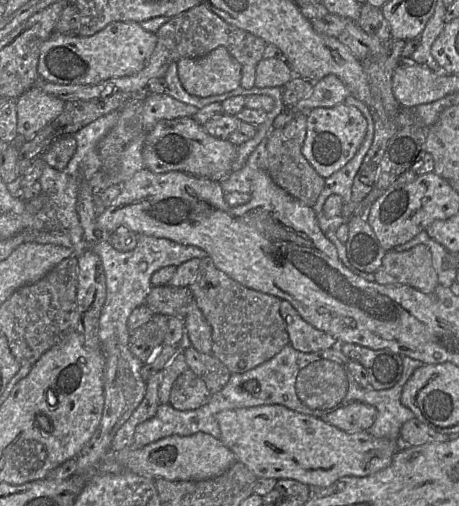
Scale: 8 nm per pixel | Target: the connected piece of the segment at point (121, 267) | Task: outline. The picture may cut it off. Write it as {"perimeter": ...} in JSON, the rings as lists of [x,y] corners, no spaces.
{"perimeter":[[[140,234],[136,247],[127,252],[116,250],[106,239],[99,239],[91,246],[99,256],[106,277],[106,299],[99,318],[99,339],[105,356],[104,408],[94,434],[76,457],[77,475],[96,474],[97,465],[111,452],[110,445],[120,427],[131,417],[143,400],[146,381],[142,378],[142,363],[130,350],[131,332],[128,319],[141,305],[153,288],[152,275],[167,266],[180,266],[193,258],[203,259],[208,253],[193,245],[183,245],[166,238]]]}

